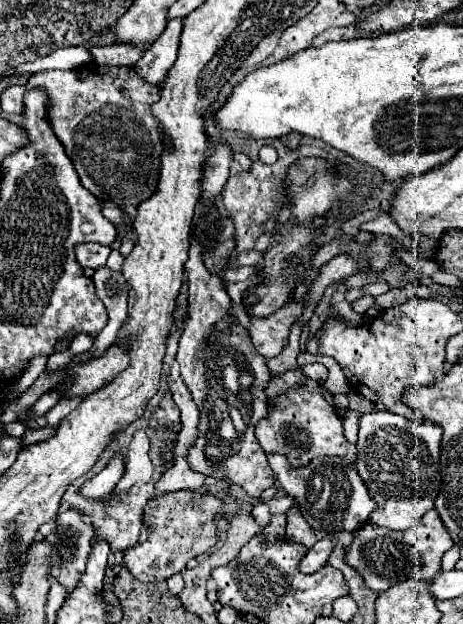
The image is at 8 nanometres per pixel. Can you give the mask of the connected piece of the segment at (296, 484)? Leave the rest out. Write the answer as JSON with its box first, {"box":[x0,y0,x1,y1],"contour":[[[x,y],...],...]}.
{"box":[267,453,377,533],"contour":[[[279,453],[267,455],[267,459],[281,487],[299,503],[301,515],[315,531],[337,533],[337,531],[359,529],[369,519],[369,513],[377,505],[369,497],[367,485],[361,483],[357,469],[347,461],[341,461],[341,457],[315,457],[313,463],[301,469],[293,469],[287,463],[287,459]]]}

